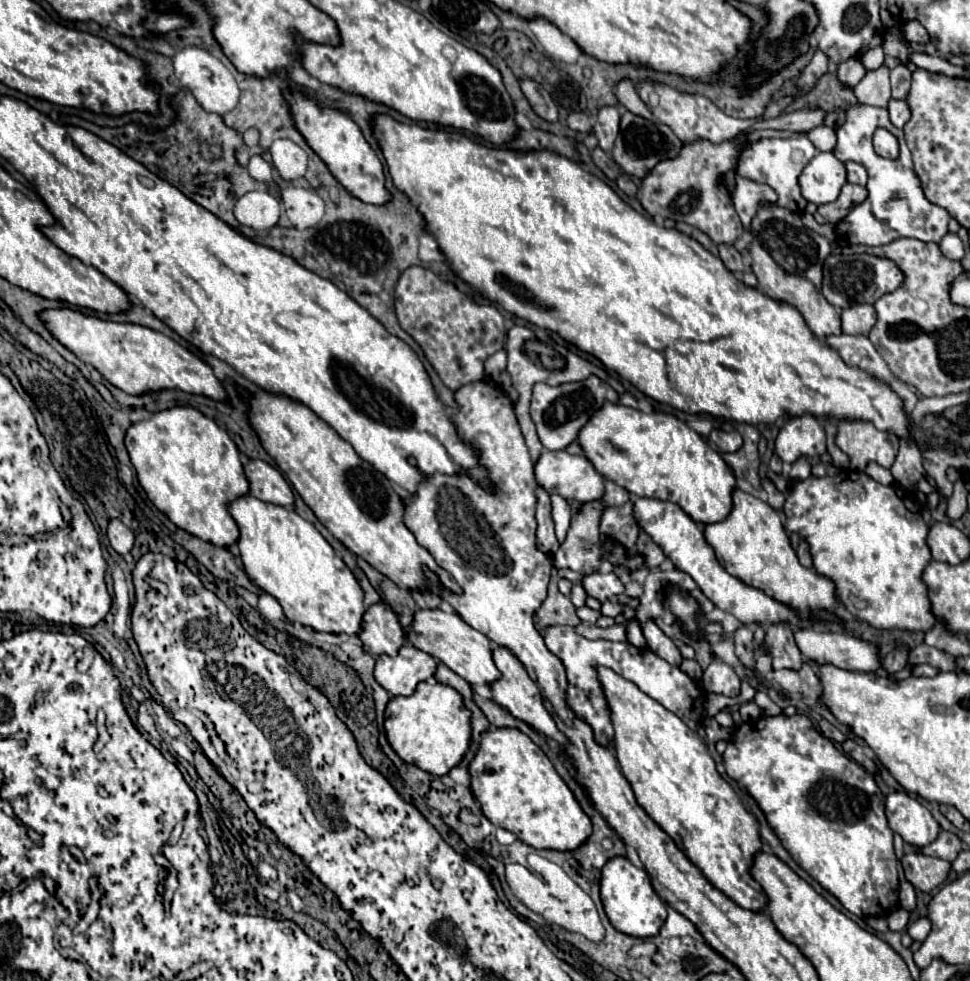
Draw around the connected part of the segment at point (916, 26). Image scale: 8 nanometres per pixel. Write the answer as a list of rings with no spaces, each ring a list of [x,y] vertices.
[[[908,21],[906,25],[904,25],[904,35],[906,35],[906,39],[914,45],[914,43],[928,43],[930,41],[930,37],[928,37],[928,33],[926,33],[926,29],[918,23],[918,21]]]

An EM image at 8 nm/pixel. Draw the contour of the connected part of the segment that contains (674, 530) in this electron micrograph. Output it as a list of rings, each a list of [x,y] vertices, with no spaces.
[[[636,497],[634,499],[634,517],[636,517],[638,525],[654,539],[654,543],[658,543],[662,547],[666,557],[672,559],[676,569],[688,573],[698,583],[698,587],[704,591],[704,595],[714,601],[714,605],[718,609],[732,613],[740,623],[752,625],[752,623],[760,621],[762,625],[770,625],[770,623],[780,623],[780,621],[788,621],[788,623],[798,621],[798,617],[792,609],[770,599],[760,589],[748,587],[740,579],[726,573],[726,569],[718,563],[714,549],[706,543],[704,533],[678,505],[674,505],[670,501],[660,501],[660,499]]]

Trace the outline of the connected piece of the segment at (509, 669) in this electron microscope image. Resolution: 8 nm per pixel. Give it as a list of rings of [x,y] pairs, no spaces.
[[[498,645],[492,647],[492,655],[494,655],[496,667],[502,671],[502,679],[496,681],[494,685],[490,685],[492,695],[494,695],[494,701],[496,701],[500,707],[508,709],[516,719],[526,721],[532,729],[544,733],[546,737],[550,737],[550,739],[558,741],[562,747],[566,747],[566,745],[568,745],[568,737],[556,727],[556,721],[554,721],[552,713],[544,707],[544,697],[542,697],[540,687],[536,685],[536,681],[530,679],[528,671],[526,671],[526,667],[520,663],[520,659],[518,659],[512,651],[508,651],[506,647],[498,647]]]

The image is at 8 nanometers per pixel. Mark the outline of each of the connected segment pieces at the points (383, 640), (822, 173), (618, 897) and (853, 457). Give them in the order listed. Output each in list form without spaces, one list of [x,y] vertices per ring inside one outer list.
[[[380,601],[366,609],[362,619],[362,631],[358,635],[364,643],[364,649],[372,655],[398,655],[400,647],[406,641],[406,631],[400,623],[400,617],[388,603]]]
[[[818,153],[800,175],[804,199],[816,205],[836,201],[840,195],[840,187],[844,183],[846,183],[846,167],[832,153]]]
[[[614,857],[604,865],[600,879],[600,895],[604,911],[616,931],[640,939],[656,937],[660,933],[668,915],[666,913],[668,905],[654,891],[648,873],[644,869],[634,867],[626,857]]]
[[[840,421],[836,445],[850,457],[850,469],[864,471],[870,461],[890,469],[896,453],[898,439],[890,433],[878,431],[866,421]]]

